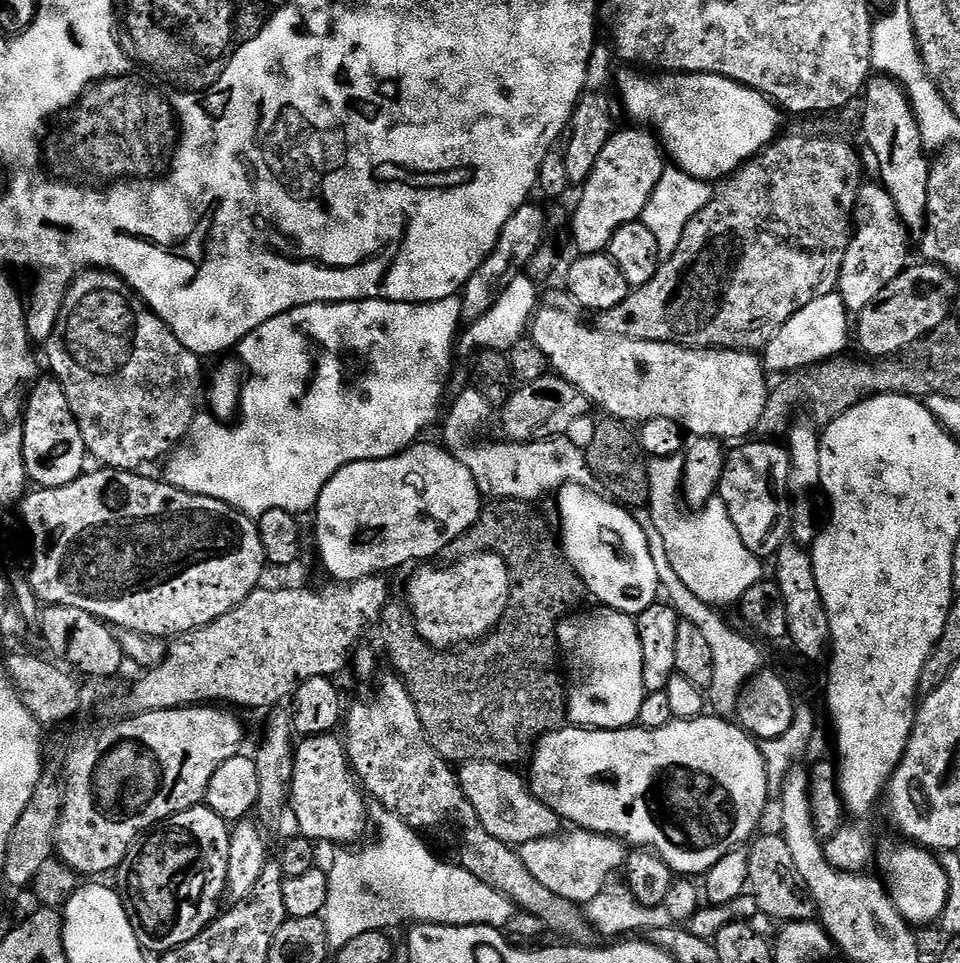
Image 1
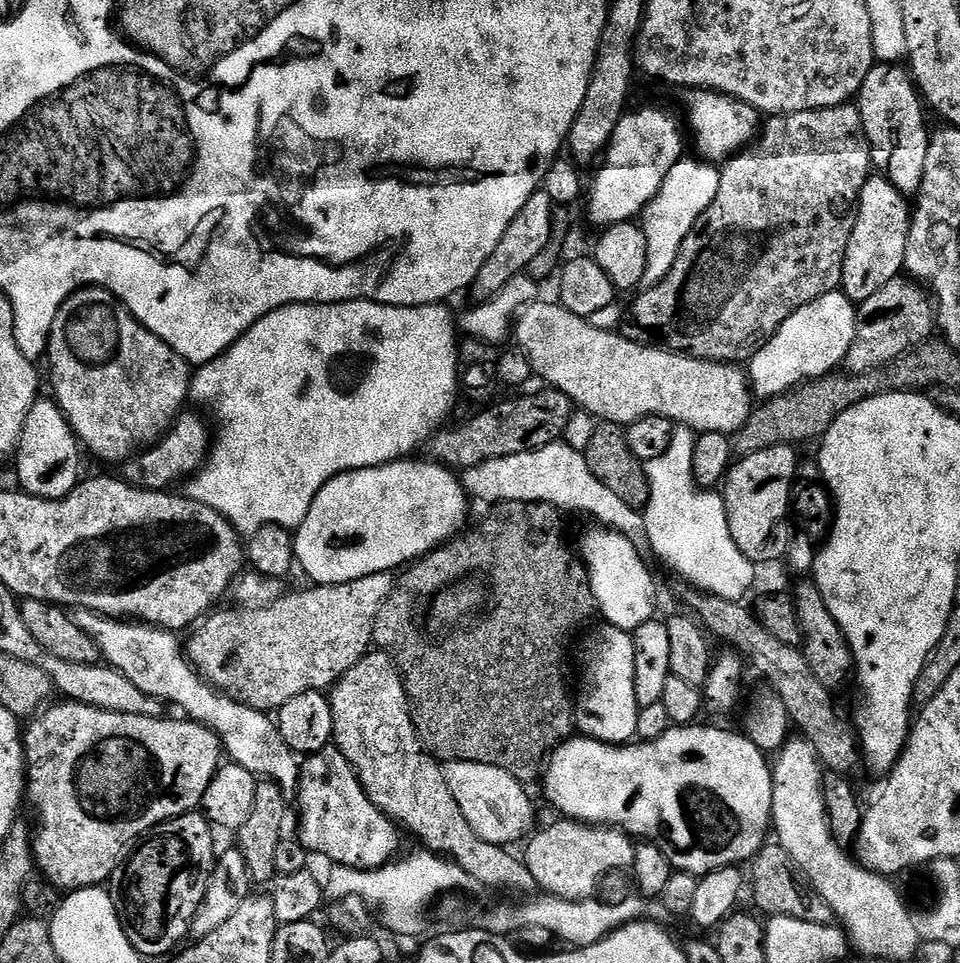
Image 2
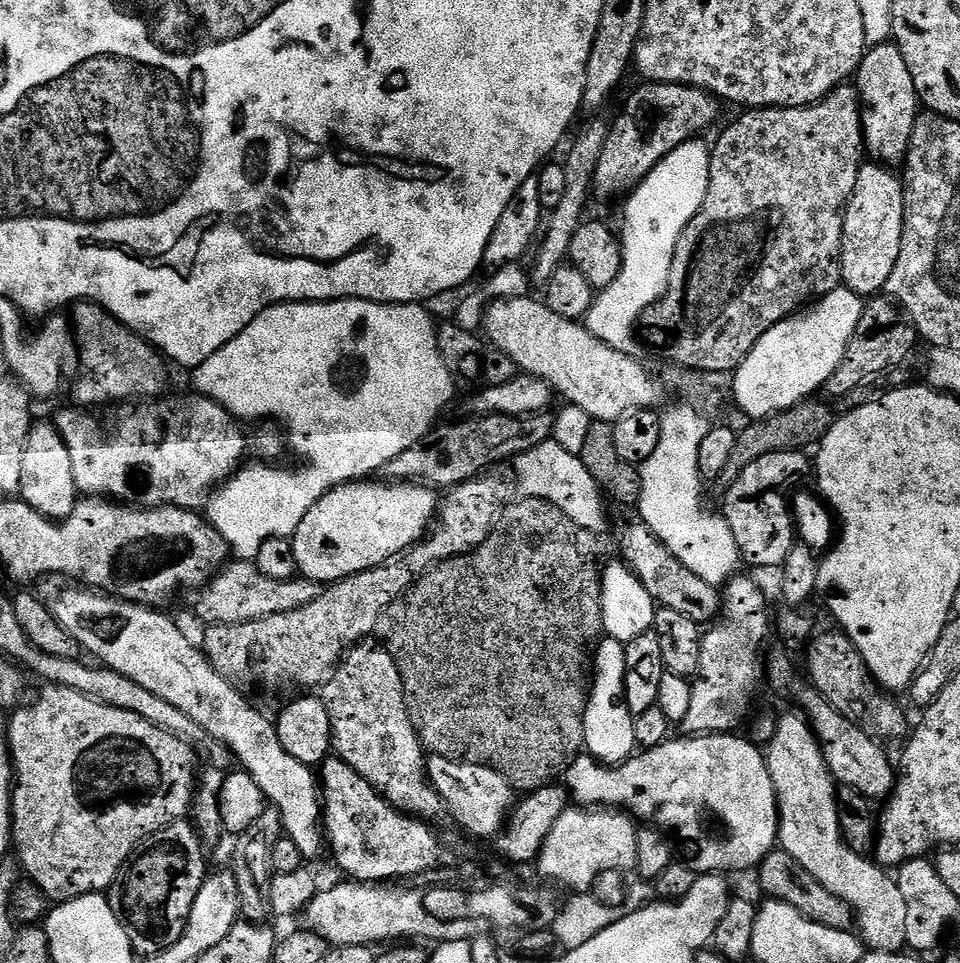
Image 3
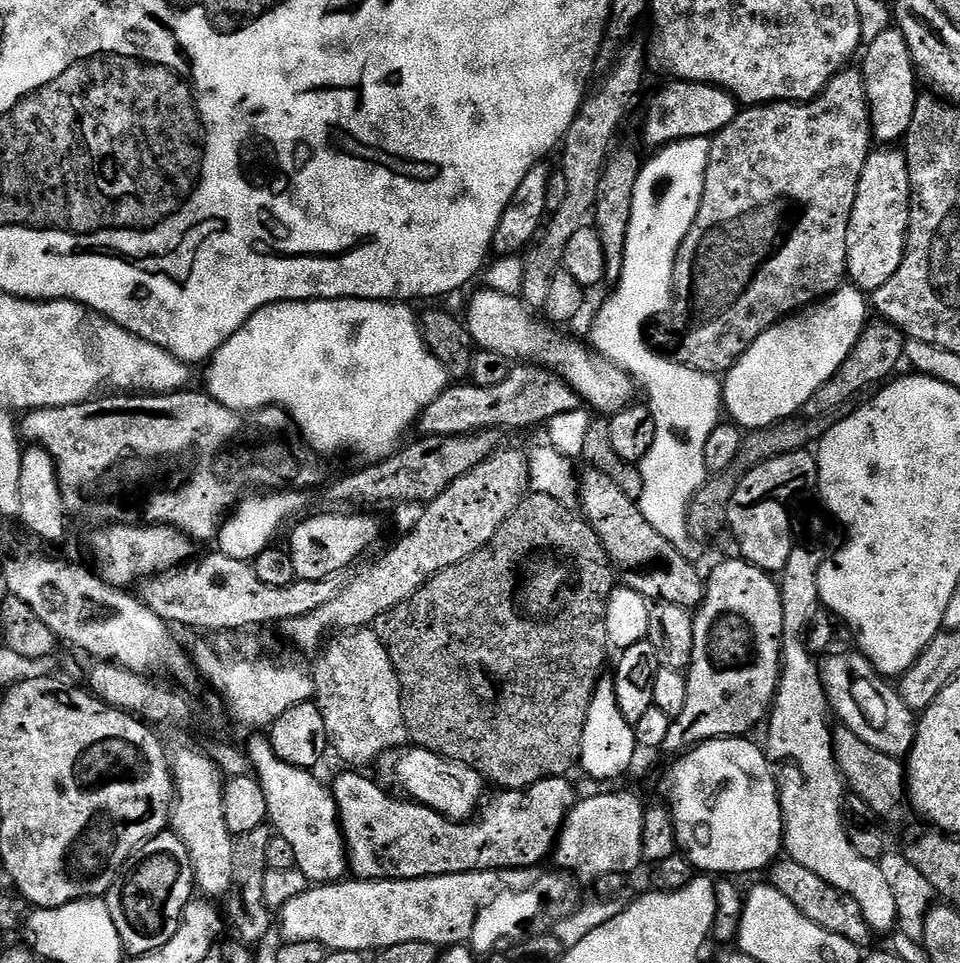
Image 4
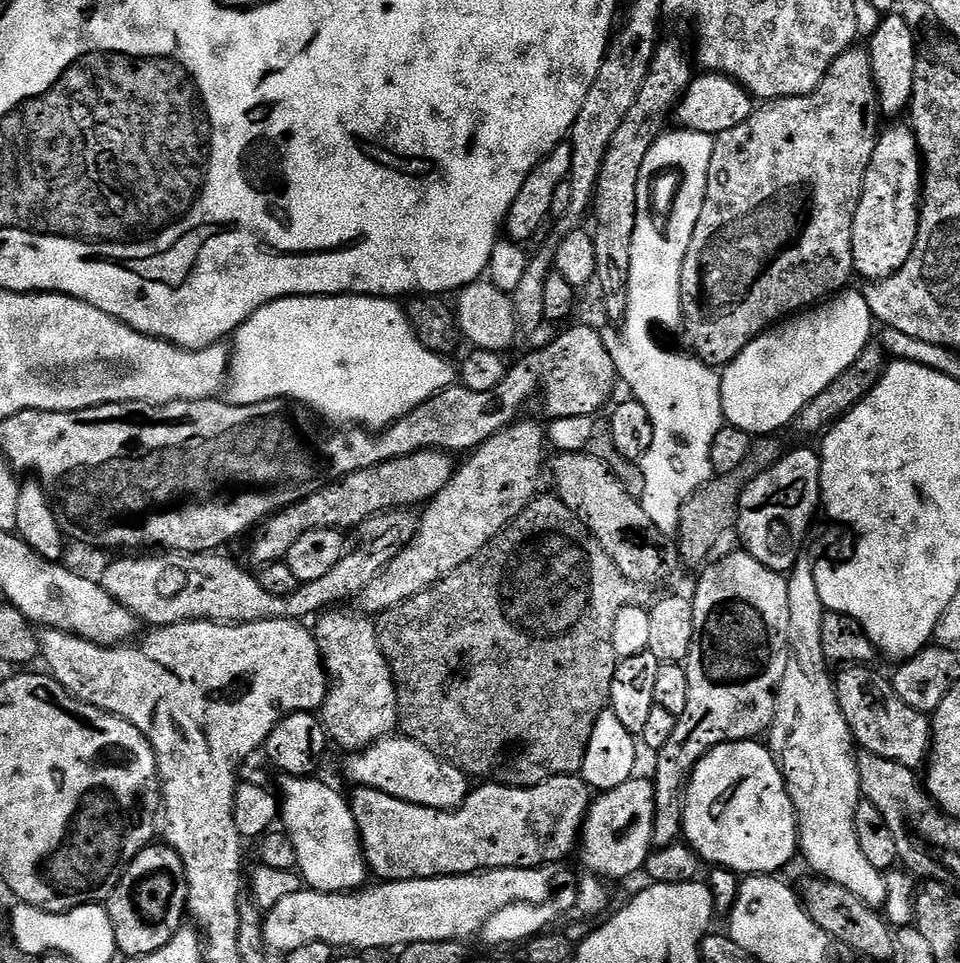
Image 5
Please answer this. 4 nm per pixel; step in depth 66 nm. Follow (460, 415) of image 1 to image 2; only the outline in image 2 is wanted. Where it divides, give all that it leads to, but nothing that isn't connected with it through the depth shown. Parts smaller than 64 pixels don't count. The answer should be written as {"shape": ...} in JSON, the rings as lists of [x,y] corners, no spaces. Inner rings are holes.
{"shape":[[[563,440],[548,443],[538,450],[488,459],[476,467],[465,469],[460,477],[465,492],[473,499],[489,504],[512,501],[554,505],[564,512],[574,510],[586,514],[601,527],[612,528],[637,542],[647,541],[643,515],[626,506],[592,474],[583,451],[572,448]]]}

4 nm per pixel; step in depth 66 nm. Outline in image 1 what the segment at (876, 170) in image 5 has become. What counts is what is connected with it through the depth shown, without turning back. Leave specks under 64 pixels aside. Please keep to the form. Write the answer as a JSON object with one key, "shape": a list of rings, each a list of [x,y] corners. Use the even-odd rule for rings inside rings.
{"shape":[[[861,184],[852,241],[842,262],[838,289],[838,295],[843,298],[849,313],[859,314],[863,308],[870,306],[874,297],[881,290],[886,290],[886,286],[890,286],[890,282],[894,282],[894,278],[898,278],[898,274],[902,274],[904,269],[909,267],[908,239],[910,233],[898,214],[898,206],[894,206],[894,198],[884,189],[883,184]]]}

